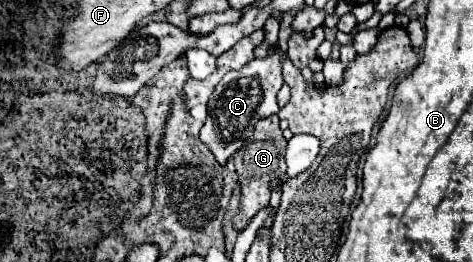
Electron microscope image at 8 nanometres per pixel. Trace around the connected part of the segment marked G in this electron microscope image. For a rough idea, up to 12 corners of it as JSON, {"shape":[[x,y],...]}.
{"shape":[[279,117],[255,127],[253,139],[235,153],[241,183],[243,231],[269,205],[269,181],[283,177],[287,141]]}

